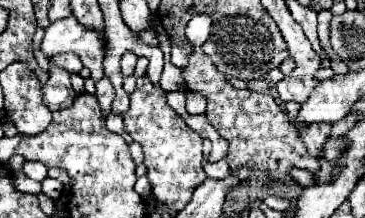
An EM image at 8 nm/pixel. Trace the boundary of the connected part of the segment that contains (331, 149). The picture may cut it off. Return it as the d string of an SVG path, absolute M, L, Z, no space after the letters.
M344 136L340 138L328 138L324 148L322 148L322 156L318 160L338 160L338 156L342 156L342 148L346 148Z

